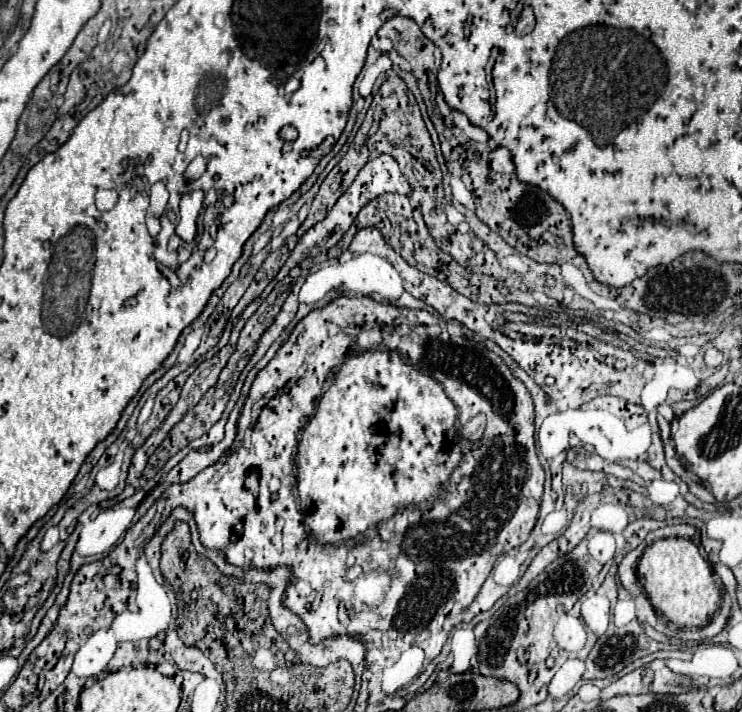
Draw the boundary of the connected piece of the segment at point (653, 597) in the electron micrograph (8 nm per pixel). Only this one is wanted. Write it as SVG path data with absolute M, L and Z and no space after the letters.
M664 538L648 546L638 564L638 578L652 606L678 628L706 626L720 608L720 588L716 588L712 566L688 538Z

